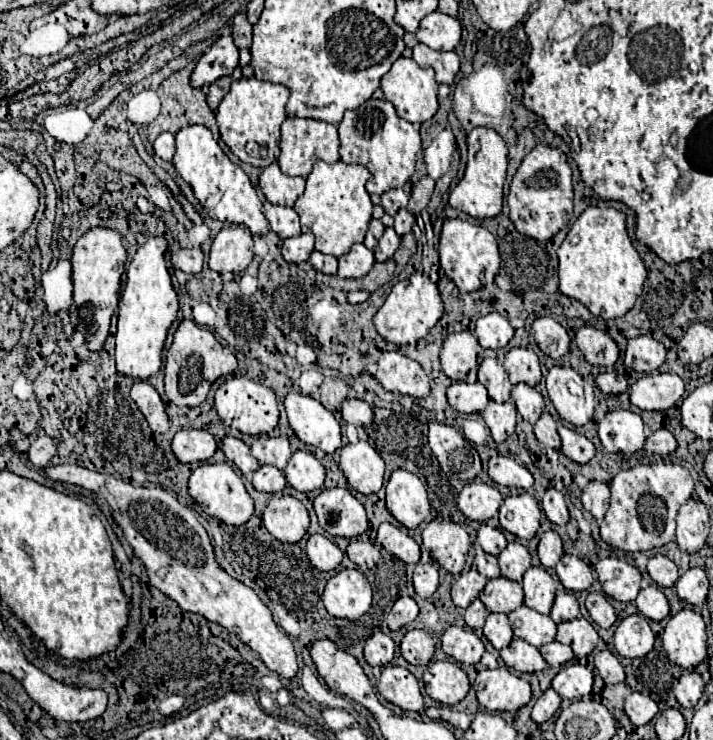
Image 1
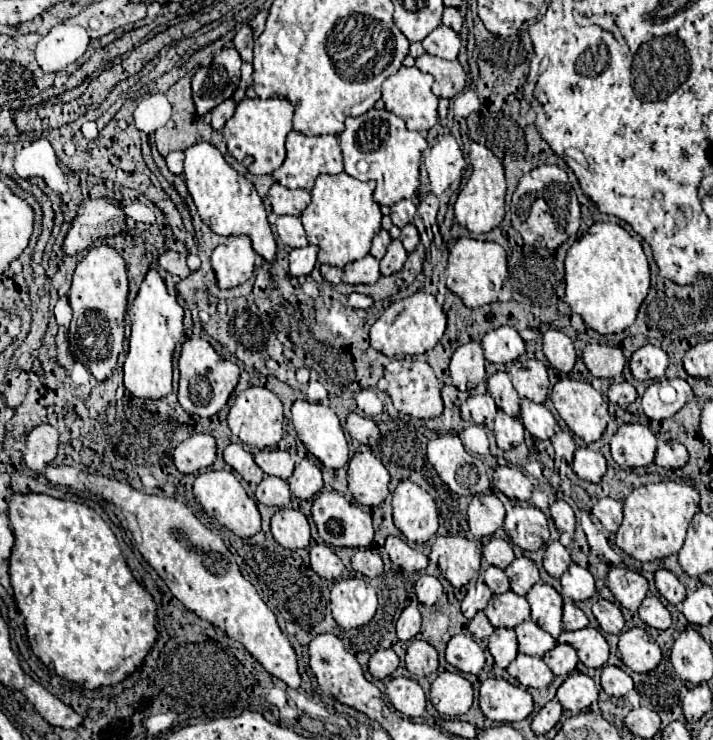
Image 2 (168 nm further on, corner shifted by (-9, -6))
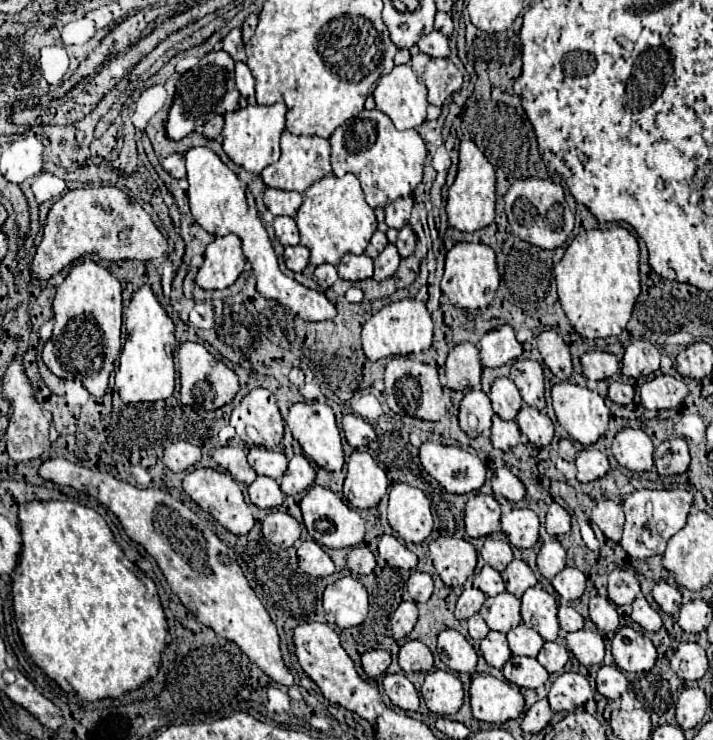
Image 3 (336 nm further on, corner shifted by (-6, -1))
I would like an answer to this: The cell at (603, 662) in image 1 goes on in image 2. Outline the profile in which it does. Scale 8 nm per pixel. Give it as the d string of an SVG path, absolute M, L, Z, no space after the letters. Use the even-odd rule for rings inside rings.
M605 666L601 672L601 688L607 696L621 698L633 690L633 680L625 670L617 666Z

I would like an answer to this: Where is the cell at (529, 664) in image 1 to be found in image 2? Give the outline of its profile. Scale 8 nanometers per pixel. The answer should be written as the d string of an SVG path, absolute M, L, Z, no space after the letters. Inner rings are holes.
M519 654L507 668L507 674L513 676L525 688L545 688L553 682L553 672L543 664L541 658Z

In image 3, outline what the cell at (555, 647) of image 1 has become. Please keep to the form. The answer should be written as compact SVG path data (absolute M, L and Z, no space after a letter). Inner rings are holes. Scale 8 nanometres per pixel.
M548 641L544 643L536 659L546 667L548 673L556 673L556 671L562 671L564 665L568 663L568 651L562 641Z

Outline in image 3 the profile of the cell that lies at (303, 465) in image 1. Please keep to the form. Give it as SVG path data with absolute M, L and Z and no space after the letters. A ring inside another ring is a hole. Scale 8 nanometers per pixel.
M296 455L290 459L288 469L280 479L280 489L286 495L302 493L314 485L314 477L316 477L316 473L314 473L312 465L308 463L308 459L304 455Z

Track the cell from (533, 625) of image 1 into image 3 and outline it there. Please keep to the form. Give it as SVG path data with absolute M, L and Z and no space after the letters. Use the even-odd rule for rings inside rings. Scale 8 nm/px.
M524 623L510 629L506 635L508 635L508 645L510 645L512 655L536 657L544 645L544 639L540 637L540 633L536 629L526 627Z

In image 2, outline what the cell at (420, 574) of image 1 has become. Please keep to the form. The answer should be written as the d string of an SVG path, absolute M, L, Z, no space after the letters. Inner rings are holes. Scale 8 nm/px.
M423 574L417 582L415 582L415 594L417 594L417 600L425 606L431 606L435 604L441 594L443 594L443 586L441 582L435 578L435 576L429 576L429 574Z

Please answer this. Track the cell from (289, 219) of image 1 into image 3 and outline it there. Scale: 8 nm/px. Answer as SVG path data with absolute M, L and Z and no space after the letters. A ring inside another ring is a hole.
M276 217L272 221L276 239L286 247L286 245L298 245L300 243L300 235L298 235L298 227L296 221L292 217Z

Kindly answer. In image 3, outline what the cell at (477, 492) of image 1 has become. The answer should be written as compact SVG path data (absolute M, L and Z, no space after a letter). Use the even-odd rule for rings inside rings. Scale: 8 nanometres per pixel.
M472 493L464 513L466 533L470 537L486 537L500 531L500 505L490 495Z

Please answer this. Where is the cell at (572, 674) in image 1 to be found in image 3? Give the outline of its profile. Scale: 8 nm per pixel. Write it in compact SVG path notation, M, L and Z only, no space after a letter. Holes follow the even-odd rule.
M562 673L550 687L548 701L552 711L574 711L594 697L588 679L580 673Z

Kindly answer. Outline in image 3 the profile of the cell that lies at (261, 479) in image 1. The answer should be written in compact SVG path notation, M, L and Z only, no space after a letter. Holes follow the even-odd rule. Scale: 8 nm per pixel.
M258 477L248 487L248 495L250 495L250 501L262 509L276 509L284 503L284 493L282 493L278 481L268 479L268 477Z

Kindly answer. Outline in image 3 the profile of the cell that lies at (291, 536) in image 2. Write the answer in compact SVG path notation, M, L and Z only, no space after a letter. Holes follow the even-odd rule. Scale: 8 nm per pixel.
M272 509L262 521L262 533L270 543L278 547L292 547L296 541L300 541L302 525L292 515Z

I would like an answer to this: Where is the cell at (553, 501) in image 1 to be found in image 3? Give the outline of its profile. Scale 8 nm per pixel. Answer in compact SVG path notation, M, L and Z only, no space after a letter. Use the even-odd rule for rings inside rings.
M552 503L548 507L548 515L546 515L546 531L550 535L560 535L560 533L568 533L570 531L570 515L568 511L558 505L558 503Z

